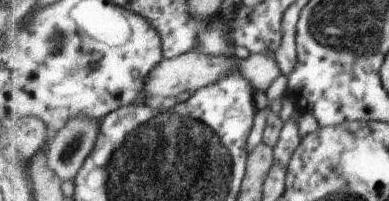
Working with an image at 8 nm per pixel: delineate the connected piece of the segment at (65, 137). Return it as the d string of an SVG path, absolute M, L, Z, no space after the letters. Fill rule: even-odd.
M72 118L47 146L48 170L75 183L77 173L96 148L100 124L98 119Z

